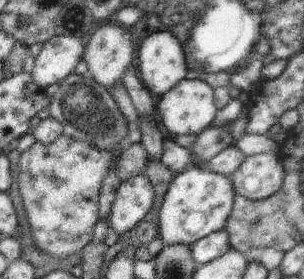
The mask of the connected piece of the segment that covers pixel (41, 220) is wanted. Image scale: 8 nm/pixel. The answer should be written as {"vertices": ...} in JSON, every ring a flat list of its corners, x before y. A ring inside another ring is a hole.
{"vertices":[[65,134,50,144,36,141,21,154,18,189,31,228,30,241,38,251,70,259,90,243,99,221,100,191,116,161,116,153]]}

